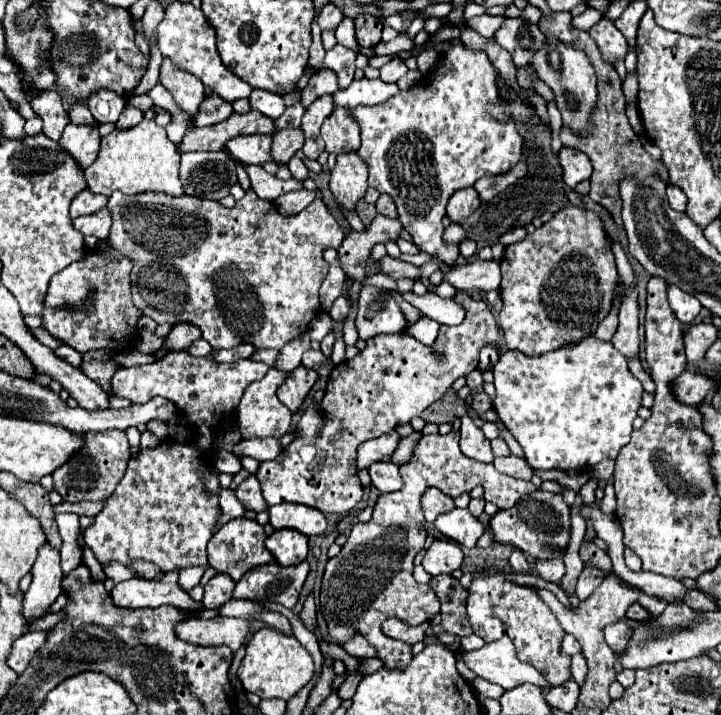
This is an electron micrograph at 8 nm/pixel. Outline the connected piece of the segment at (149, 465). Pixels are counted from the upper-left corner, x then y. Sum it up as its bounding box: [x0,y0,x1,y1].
[84,440,218,572]

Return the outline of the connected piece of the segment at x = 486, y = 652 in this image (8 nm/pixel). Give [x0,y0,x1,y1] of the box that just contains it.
[462,638,552,690]

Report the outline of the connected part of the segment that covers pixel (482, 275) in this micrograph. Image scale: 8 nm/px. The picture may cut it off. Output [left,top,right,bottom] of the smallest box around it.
[444,260,500,292]

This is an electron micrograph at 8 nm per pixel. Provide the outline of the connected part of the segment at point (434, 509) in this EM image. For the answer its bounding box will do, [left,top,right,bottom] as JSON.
[422,488,454,522]

